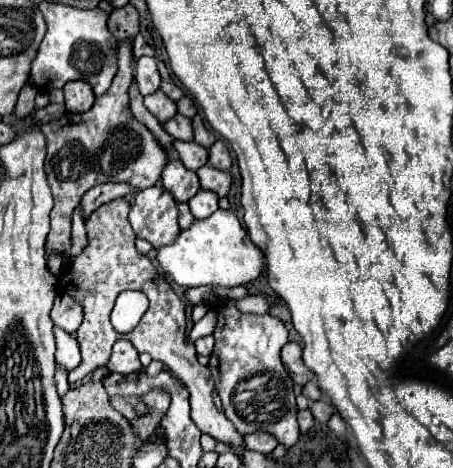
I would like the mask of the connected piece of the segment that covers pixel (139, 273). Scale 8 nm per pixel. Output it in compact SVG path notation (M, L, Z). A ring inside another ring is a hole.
M124 198L112 200L94 210L84 222L88 234L86 236L88 246L84 246L84 250L68 264L66 272L60 276L60 292L68 294L84 308L84 320L78 328L82 362L68 374L68 382L70 386L74 386L74 382L82 382L94 368L106 366L114 342L120 338L130 340L138 352L148 352L154 360L164 362L164 366L180 382L184 382L184 386L190 390L192 420L204 434L234 444L234 448L245 448L242 436L232 428L232 424L224 416L220 396L212 384L212 378L208 376L208 370L198 364L196 350L186 338L186 304L180 296L176 296L166 278L158 274L154 264L146 256L140 256L136 252L134 248L136 234L130 226L128 214L130 214L130 204ZM122 290L140 290L150 300L150 308L142 316L140 324L128 334L118 334L110 326L110 312L114 308L116 296Z

